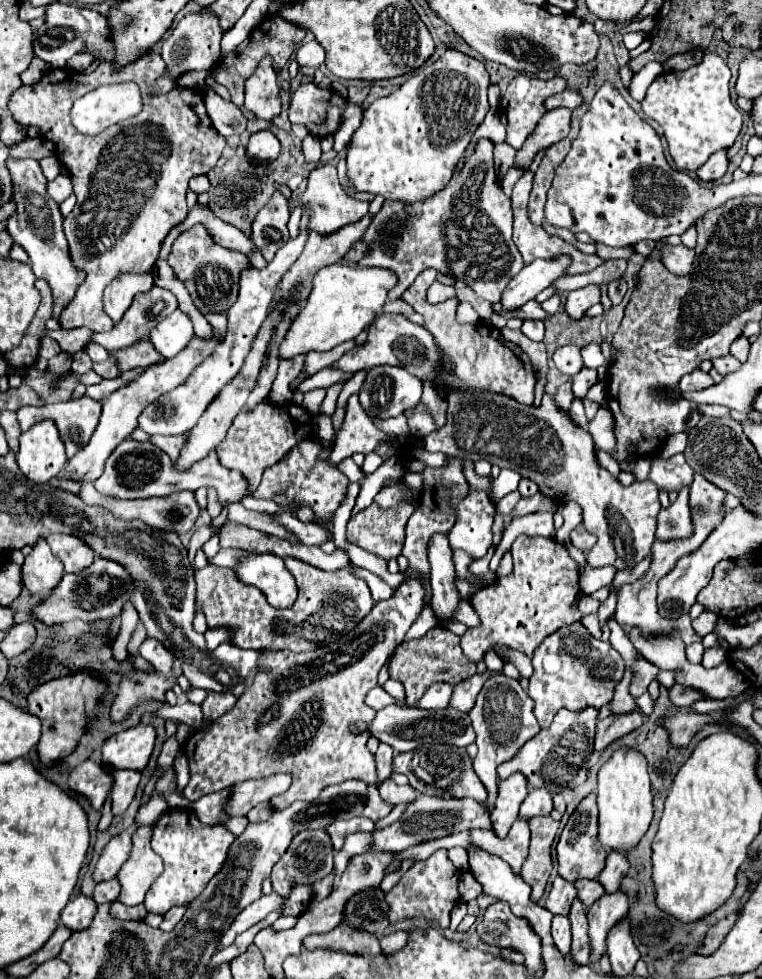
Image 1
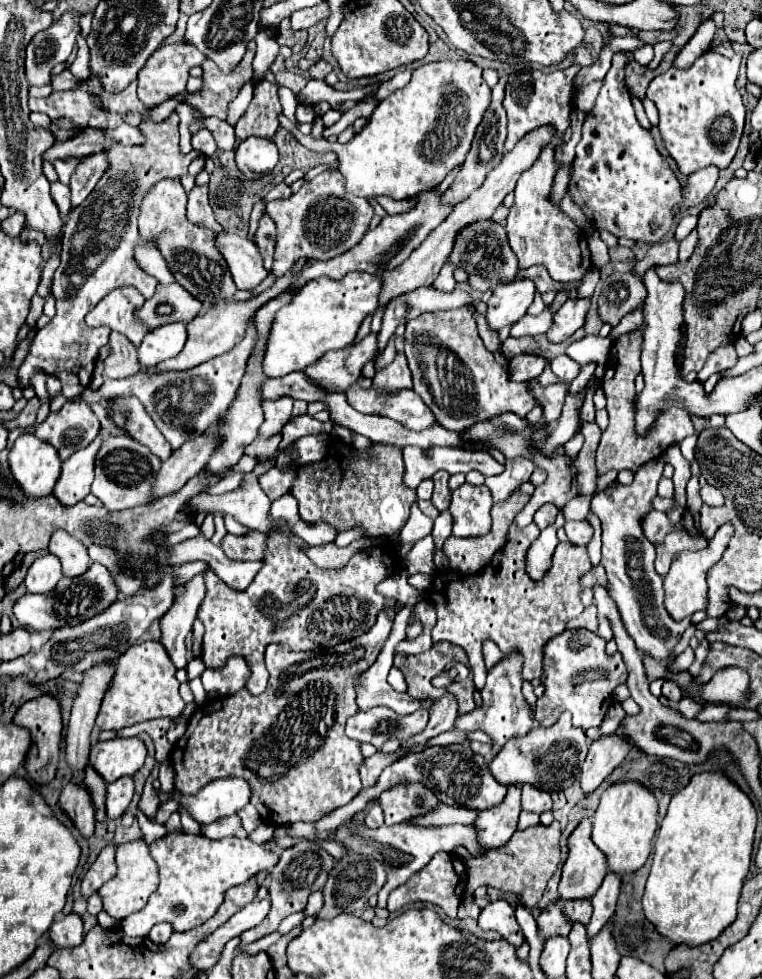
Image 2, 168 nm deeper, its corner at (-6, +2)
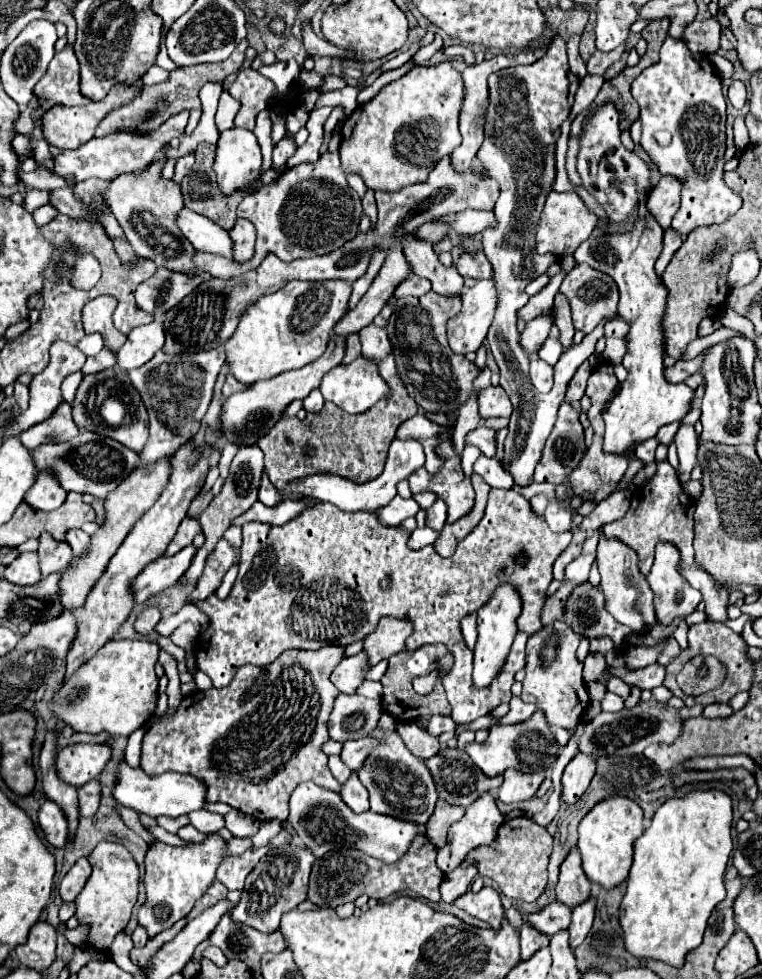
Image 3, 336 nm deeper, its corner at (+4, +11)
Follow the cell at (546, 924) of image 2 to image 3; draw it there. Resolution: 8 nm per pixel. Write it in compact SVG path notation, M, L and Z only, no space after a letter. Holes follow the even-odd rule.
M524 923L520 929L520 949L522 949L522 959L532 957L538 949L548 947L550 937L538 929L534 929L530 923Z

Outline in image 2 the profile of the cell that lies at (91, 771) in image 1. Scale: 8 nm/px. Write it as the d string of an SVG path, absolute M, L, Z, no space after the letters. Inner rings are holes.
M66 784L60 794L60 810L74 822L84 838L90 838L94 834L94 806L84 784Z

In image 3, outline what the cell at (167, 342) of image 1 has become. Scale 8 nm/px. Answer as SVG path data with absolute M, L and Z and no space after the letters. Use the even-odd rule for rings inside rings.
M158 317L148 325L140 325L128 333L126 343L116 353L118 365L122 369L136 369L150 361L158 349L164 345L164 321Z

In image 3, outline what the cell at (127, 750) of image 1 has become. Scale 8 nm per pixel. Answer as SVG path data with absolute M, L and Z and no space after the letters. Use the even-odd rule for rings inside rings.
M74 743L58 751L56 769L66 783L80 787L96 779L110 759L112 759L112 747L106 743L100 745Z

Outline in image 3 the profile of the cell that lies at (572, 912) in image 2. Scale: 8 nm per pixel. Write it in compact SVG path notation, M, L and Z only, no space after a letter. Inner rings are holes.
M552 901L540 911L528 915L528 923L550 937L560 929L566 929L570 925L570 919L572 919L572 909L568 905L562 905L560 901Z

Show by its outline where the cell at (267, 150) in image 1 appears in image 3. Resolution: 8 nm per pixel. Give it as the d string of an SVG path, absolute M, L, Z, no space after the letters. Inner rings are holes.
M228 129L218 139L216 149L216 181L224 193L248 189L258 177L262 165L262 151L256 135L248 129Z

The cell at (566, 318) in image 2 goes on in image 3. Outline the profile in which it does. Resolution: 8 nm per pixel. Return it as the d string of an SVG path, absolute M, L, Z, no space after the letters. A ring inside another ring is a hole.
M554 309L538 315L536 319L528 321L526 323L526 329L520 333L520 343L522 347L530 353L530 351L538 351L540 345L548 339L550 335L550 329L556 321L556 315L554 315Z

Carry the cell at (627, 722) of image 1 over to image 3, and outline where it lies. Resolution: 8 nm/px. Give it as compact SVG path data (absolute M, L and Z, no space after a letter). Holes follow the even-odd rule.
M578 753L564 769L562 775L562 799L566 803L576 803L580 795L590 785L590 779L596 773L596 759L584 753Z

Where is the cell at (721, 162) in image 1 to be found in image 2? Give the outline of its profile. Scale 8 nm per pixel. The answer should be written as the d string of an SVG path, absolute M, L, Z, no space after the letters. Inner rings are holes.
M708 166L690 174L688 182L684 184L684 200L682 200L682 206L678 206L678 214L704 202L704 198L712 192L716 180L718 180L718 168L714 166Z

